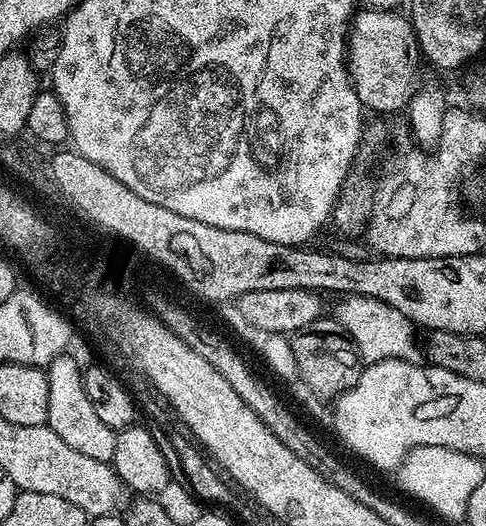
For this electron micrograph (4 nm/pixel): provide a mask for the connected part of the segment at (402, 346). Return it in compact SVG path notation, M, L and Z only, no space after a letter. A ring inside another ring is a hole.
M345 295L337 306L334 319L342 325L354 345L354 351L365 365L377 364L383 360L419 361L422 352L416 349L416 332L406 314L398 314L394 306L369 296ZM352 335L352 336L351 336ZM356 343L356 344L355 344Z

